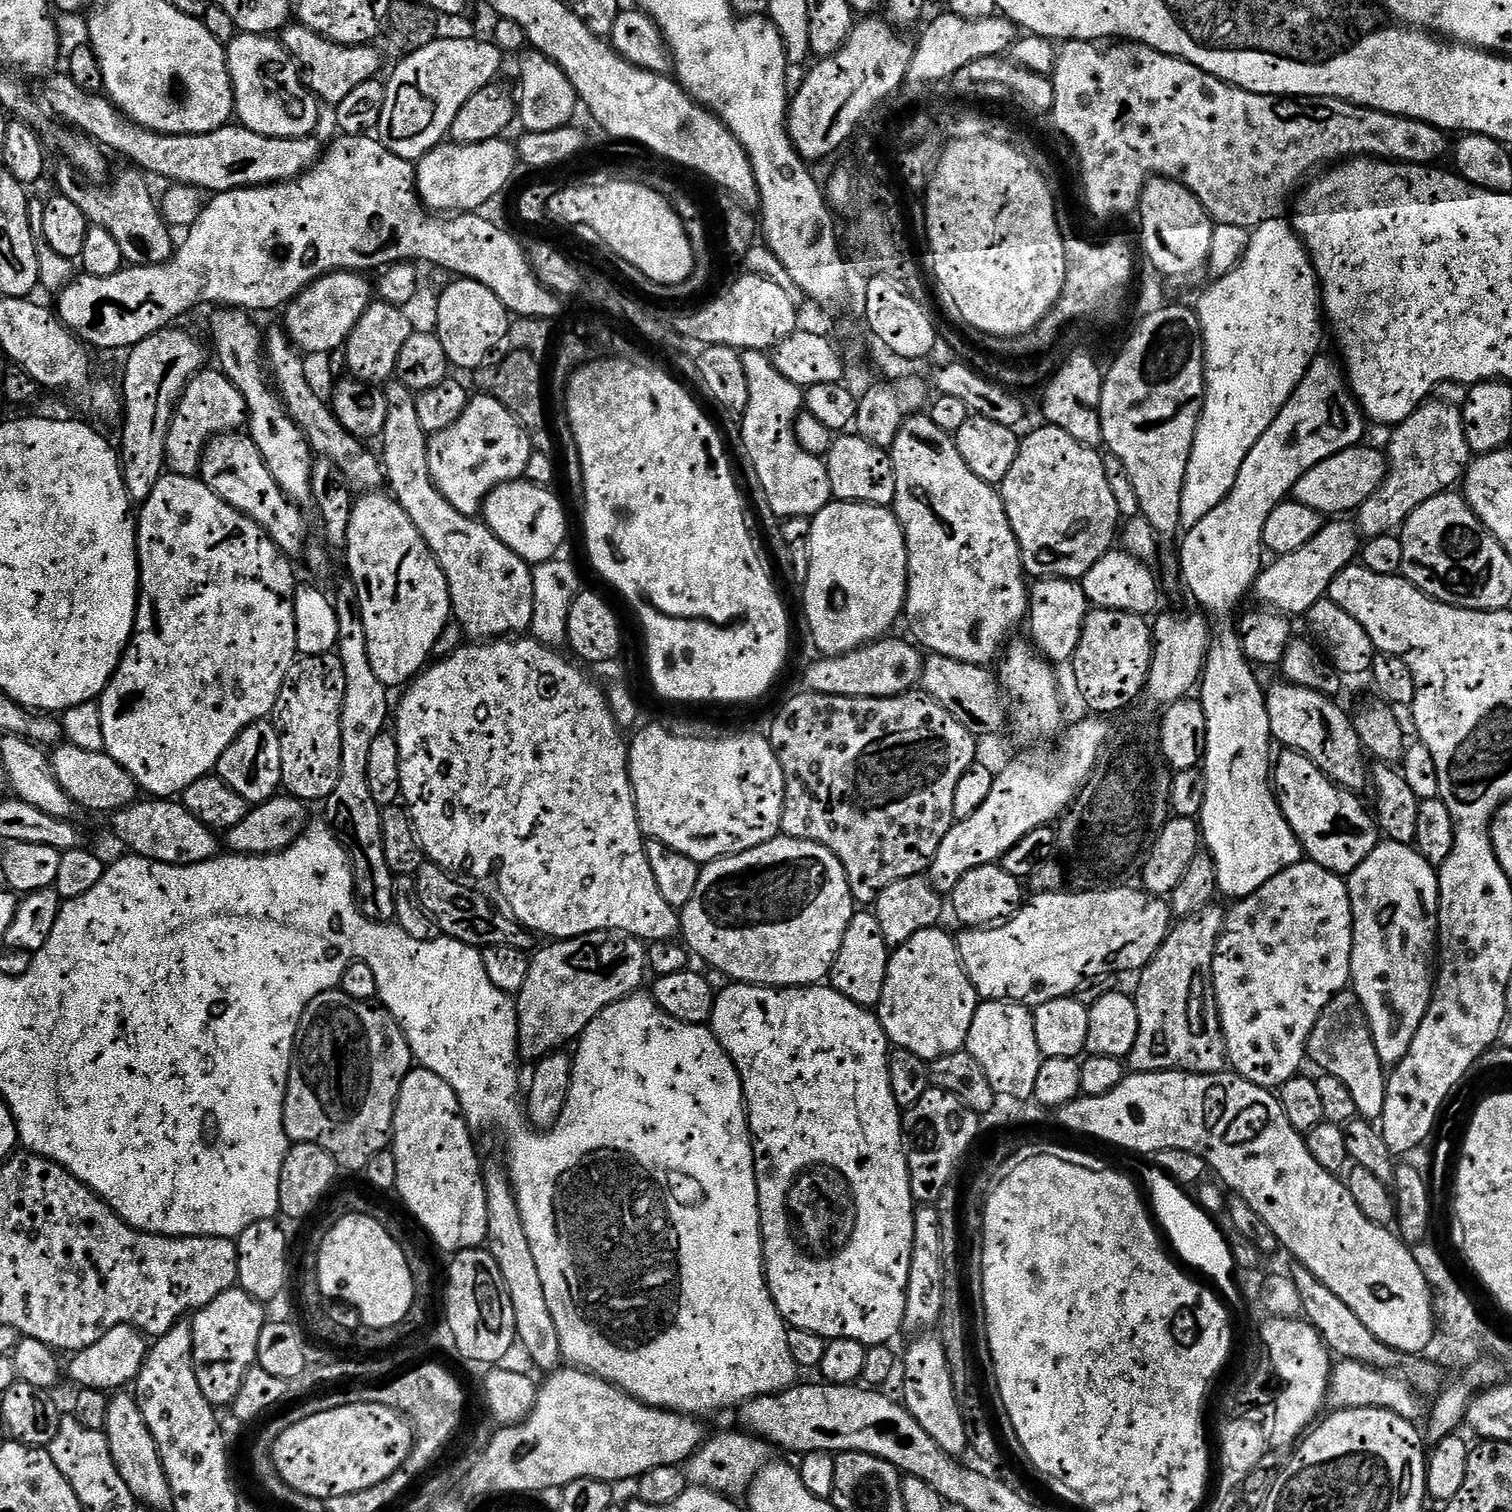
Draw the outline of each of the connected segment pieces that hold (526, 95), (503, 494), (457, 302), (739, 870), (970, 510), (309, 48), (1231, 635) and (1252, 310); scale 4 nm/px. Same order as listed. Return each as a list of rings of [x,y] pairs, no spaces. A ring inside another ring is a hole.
[[[534,47],[517,53],[520,96],[516,98],[516,118],[528,133],[552,132],[567,127],[579,107],[579,96],[569,78],[552,60]]]
[[[521,478],[508,484],[499,484],[484,499],[483,523],[529,566],[545,564],[553,559],[559,553],[556,551],[564,544],[564,535],[568,532],[568,516],[554,493],[552,488],[539,488]]]
[[[453,279],[453,284],[440,296],[436,304],[436,325],[434,331],[442,342],[442,350],[446,350],[448,363],[456,368],[480,368],[488,360],[488,355],[507,341],[510,336],[510,314],[482,286],[473,280]]]
[[[785,835],[774,840],[767,840],[754,850],[746,850],[737,856],[727,856],[721,860],[713,860],[711,864],[703,865],[698,878],[698,886],[694,890],[694,898],[679,913],[683,943],[695,959],[697,956],[698,959],[705,960],[710,967],[717,968],[724,976],[729,976],[727,978],[729,981],[759,984],[766,988],[802,988],[819,985],[823,981],[820,979],[823,976],[825,979],[831,973],[832,964],[836,961],[836,955],[842,946],[842,938],[846,938],[846,926],[850,926],[853,915],[852,891],[848,885],[848,875],[840,859],[826,846],[809,840],[792,840]]]
[[[912,414],[905,419],[890,455],[896,479],[894,511],[908,539],[908,598],[904,601],[904,612],[912,627],[911,639],[921,649],[929,648],[929,653],[938,656],[966,664],[995,665],[1009,643],[1012,628],[1025,623],[1030,599],[1024,560],[999,491],[982,482],[962,462],[955,439],[938,430],[928,414]]]
[[[292,22],[283,29],[282,43],[288,55],[296,61],[302,79],[309,92],[316,97],[317,101],[335,106],[354,90],[354,86],[362,86],[362,82],[373,79],[380,68],[382,56],[379,51],[375,52],[372,46],[347,46],[333,44],[331,40],[325,40],[317,32],[311,32],[305,24]]]
[[[1220,632],[1211,637],[1210,647],[1208,650],[1208,659],[1204,662],[1204,674],[1198,685],[1198,699],[1202,710],[1206,714],[1206,746],[1204,747],[1204,758],[1202,761],[1202,771],[1204,781],[1206,782],[1206,802],[1202,802],[1202,810],[1198,817],[1200,825],[1200,835],[1202,837],[1203,847],[1212,856],[1212,861],[1216,867],[1216,886],[1221,897],[1229,896],[1229,901],[1244,900],[1250,894],[1257,892],[1262,886],[1266,886],[1266,882],[1270,882],[1270,878],[1274,878],[1278,874],[1282,874],[1284,870],[1290,866],[1301,863],[1305,859],[1304,850],[1301,848],[1298,838],[1294,834],[1294,830],[1290,826],[1290,822],[1286,822],[1286,818],[1280,809],[1280,801],[1276,799],[1274,784],[1270,777],[1274,772],[1274,741],[1272,731],[1270,730],[1270,718],[1268,717],[1268,701],[1266,699],[1265,689],[1260,689],[1260,684],[1256,681],[1253,665],[1246,658],[1242,647],[1242,636],[1236,632]]]
[[[1277,218],[1258,225],[1251,238],[1240,265],[1230,274],[1213,279],[1213,284],[1194,304],[1194,311],[1200,317],[1200,330],[1204,333],[1204,411],[1200,413],[1200,425],[1196,427],[1182,490],[1180,526],[1184,530],[1198,526],[1210,510],[1224,503],[1236,485],[1242,462],[1246,462],[1252,447],[1296,393],[1297,386],[1321,351],[1320,280],[1296,229],[1287,219]]]

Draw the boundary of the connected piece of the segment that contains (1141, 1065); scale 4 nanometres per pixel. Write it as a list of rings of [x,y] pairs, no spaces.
[[[1209,906],[1195,916],[1181,919],[1169,931],[1167,938],[1164,939],[1163,946],[1156,951],[1155,958],[1139,973],[1140,985],[1137,986],[1136,992],[1134,991],[1134,999],[1138,1006],[1138,1018],[1140,1019],[1138,1022],[1138,1038],[1134,1050],[1126,1057],[1132,1072],[1197,1072],[1200,1076],[1215,1076],[1217,1072],[1225,1071],[1229,1067],[1224,1031],[1220,1029],[1220,1009],[1216,1007],[1216,991],[1212,989],[1212,960],[1216,956],[1216,947],[1220,941],[1220,935],[1224,933],[1224,917],[1226,915],[1223,907],[1221,909],[1216,907]]]

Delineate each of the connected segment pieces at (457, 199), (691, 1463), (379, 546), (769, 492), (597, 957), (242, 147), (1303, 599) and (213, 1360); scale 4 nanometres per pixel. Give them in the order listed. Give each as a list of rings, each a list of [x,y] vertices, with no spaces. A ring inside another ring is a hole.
[[[500,138],[481,144],[439,144],[416,164],[420,201],[433,214],[474,214],[484,202],[505,191],[500,186],[500,172],[504,172],[500,164],[508,164],[500,152]]]
[[[724,1432],[721,1436],[714,1437],[713,1440],[711,1437],[696,1455],[687,1461],[686,1469],[688,1468],[688,1476],[692,1480],[687,1480],[677,1466],[658,1466],[650,1470],[644,1476],[639,1477],[639,1499],[646,1504],[666,1506],[674,1502],[690,1487],[690,1481],[693,1485],[709,1488],[710,1491],[718,1492],[722,1496],[740,1498],[742,1495],[743,1497],[751,1489],[752,1483],[756,1481],[757,1474],[770,1463],[768,1441],[755,1434],[747,1435],[739,1436],[736,1432]]]
[[[373,490],[352,505],[347,575],[358,590],[358,602],[362,602],[370,667],[378,682],[396,690],[415,680],[433,659],[438,634],[452,616],[452,599],[446,574],[442,574],[434,554],[418,534],[418,526],[395,498],[384,494]]]
[[[743,353],[742,370],[746,370],[750,398],[738,431],[769,510],[781,518],[818,515],[824,507],[833,503],[834,497],[827,463],[821,457],[806,454],[796,437],[796,419],[804,408],[804,392],[790,382],[790,378],[784,378],[778,372],[772,365],[771,355]]]
[[[592,932],[574,940],[549,943],[549,948],[531,957],[532,966],[528,971],[526,986],[518,994],[518,1048],[521,1053],[539,1058],[557,1051],[567,1040],[575,1041],[598,1013],[611,1004],[633,995],[649,971],[648,949],[645,941],[634,936]]]
[[[67,74],[55,76],[47,81],[49,84],[44,88],[44,96],[54,115],[81,128],[84,131],[81,133],[95,141],[101,149],[109,153],[117,152],[145,173],[153,172],[164,180],[172,180],[168,182],[176,186],[215,194],[235,188],[259,188],[292,182],[315,168],[316,161],[322,156],[322,144],[320,148],[319,142],[312,136],[283,140],[254,134],[243,126],[225,126],[198,136],[160,136],[133,124],[107,95],[82,91]]]
[[[1336,518],[1325,523],[1320,535],[1315,536],[1302,550],[1273,559],[1273,564],[1261,571],[1254,585],[1254,596],[1268,604],[1276,604],[1275,611],[1285,617],[1303,617],[1318,601],[1325,599],[1334,578],[1357,559],[1362,540],[1357,529],[1347,524],[1347,519]]]
[[[237,1286],[218,1294],[214,1302],[199,1309],[191,1317],[194,1370],[198,1374],[198,1386],[202,1386],[202,1394],[206,1394],[213,1406],[231,1405],[238,1390],[245,1387],[244,1379],[256,1364],[258,1338],[262,1338],[266,1323],[264,1308],[265,1305],[261,1301],[255,1300],[250,1294],[246,1294],[243,1288]]]

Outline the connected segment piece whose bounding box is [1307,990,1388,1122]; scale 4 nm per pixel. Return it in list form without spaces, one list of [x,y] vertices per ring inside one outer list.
[[[1355,991],[1340,992],[1326,1005],[1308,1040],[1307,1059],[1311,1063],[1313,1060],[1320,1067],[1321,1073],[1338,1078],[1338,1082],[1342,1082],[1346,1090],[1350,1090],[1357,1117],[1373,1122],[1383,1117],[1388,1089],[1386,1065],[1378,1058],[1372,1031],[1368,1028]]]

